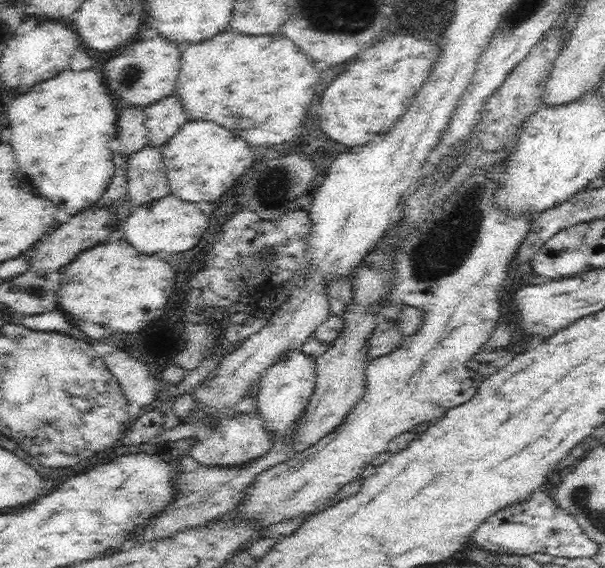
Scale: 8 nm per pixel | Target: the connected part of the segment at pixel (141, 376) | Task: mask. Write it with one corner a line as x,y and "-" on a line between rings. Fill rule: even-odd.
115,349
103,355
109,371
117,377
123,393
132,403
146,408
157,398
158,380
149,373
149,368
137,355
125,349

